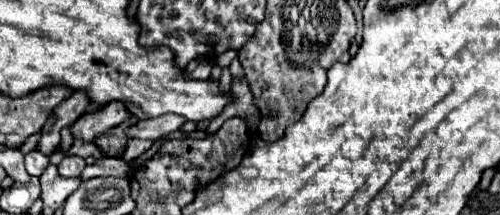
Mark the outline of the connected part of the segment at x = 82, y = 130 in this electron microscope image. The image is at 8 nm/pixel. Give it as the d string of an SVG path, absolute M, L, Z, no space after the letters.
M113 101L97 111L91 113L83 113L73 125L71 125L71 135L75 139L93 143L99 135L107 133L109 129L117 127L123 123L123 119L127 119L129 113L125 109L125 105L121 105L119 101Z

